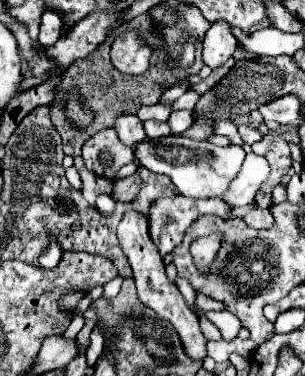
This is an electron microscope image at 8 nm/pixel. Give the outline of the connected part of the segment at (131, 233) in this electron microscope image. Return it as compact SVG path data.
M125 212L119 226L117 226L117 238L119 238L119 244L121 244L121 250L125 252L131 268L133 268L133 278L137 282L137 292L139 292L139 300L153 308L157 314L161 314L165 320L169 320L175 330L179 332L181 336L181 342L183 346L187 346L187 354L191 354L191 358L195 360L203 360L207 356L205 352L205 344L207 340L203 338L201 330L199 330L199 318L191 312L191 308L185 304L185 298L181 296L181 292L177 290L175 282L171 282L165 274L165 264L163 264L163 258L159 256L157 252L157 246L155 242L151 240L151 234L149 234L149 222L147 222L147 214L143 212Z

